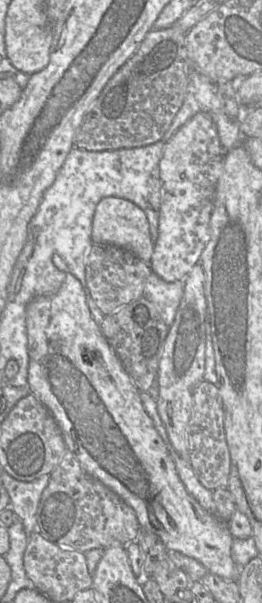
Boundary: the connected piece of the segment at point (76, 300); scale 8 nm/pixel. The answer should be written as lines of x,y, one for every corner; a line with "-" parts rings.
67,272
56,294
32,299
26,307
26,329
29,391
52,414
68,451
74,454
82,469
129,505
141,529
155,533
168,551
196,559
209,573
226,580
237,580
241,568
231,556
234,537
228,523
205,510
187,492
165,443
142,405
140,391
93,319
80,281

